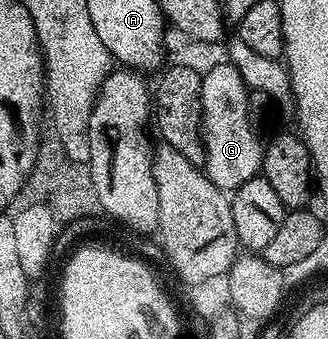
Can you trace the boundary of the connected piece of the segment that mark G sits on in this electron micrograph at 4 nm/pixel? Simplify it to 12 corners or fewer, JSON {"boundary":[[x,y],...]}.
{"boundary":[[225,61],[202,76],[207,177],[227,193],[262,169],[251,92]]}

